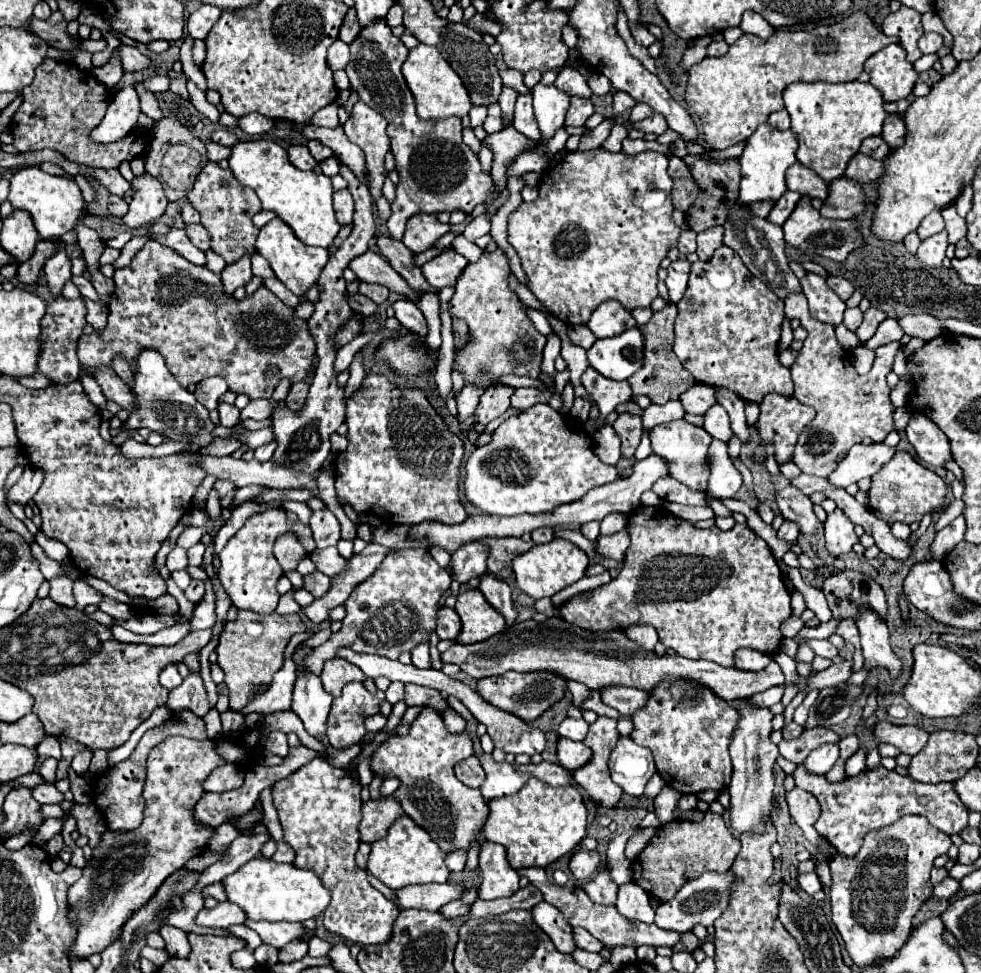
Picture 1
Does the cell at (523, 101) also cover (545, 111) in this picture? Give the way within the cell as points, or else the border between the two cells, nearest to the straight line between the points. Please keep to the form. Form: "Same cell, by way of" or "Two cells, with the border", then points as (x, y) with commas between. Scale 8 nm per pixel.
Two cells, with the border (531, 94), (533, 98), (533, 111), (541, 132), (541, 138), (538, 144)

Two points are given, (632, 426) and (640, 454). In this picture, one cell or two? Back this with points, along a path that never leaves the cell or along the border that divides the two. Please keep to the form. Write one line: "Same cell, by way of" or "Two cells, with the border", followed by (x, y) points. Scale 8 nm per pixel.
Two cells, with the border (634, 456), (636, 449), (638, 448), (641, 439), (643, 438), (643, 430)

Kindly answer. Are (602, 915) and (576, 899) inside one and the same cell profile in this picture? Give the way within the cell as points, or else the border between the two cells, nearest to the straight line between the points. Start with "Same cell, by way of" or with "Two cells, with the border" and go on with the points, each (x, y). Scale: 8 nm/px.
Same cell, by way of (587, 905)

